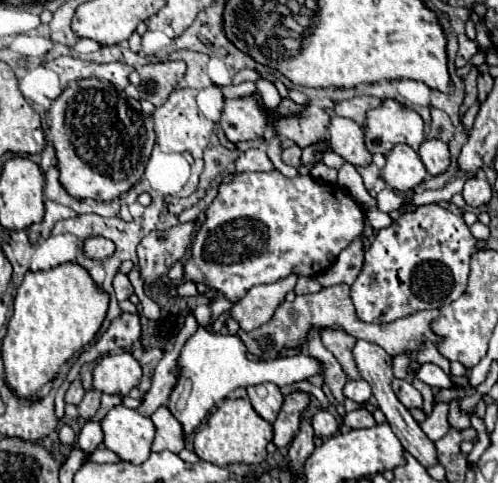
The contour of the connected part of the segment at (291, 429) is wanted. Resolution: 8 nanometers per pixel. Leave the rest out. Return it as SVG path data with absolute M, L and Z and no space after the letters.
M293 391L289 395L285 395L283 407L277 415L277 421L273 423L275 429L275 437L273 443L277 447L287 447L291 443L291 439L295 437L295 433L299 431L299 423L303 413L309 407L309 395L303 391Z

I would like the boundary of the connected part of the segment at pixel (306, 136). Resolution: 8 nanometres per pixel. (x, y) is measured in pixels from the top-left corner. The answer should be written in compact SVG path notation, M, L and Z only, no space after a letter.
M311 103L301 115L291 115L275 121L275 131L285 135L287 139L293 139L303 149L319 139L325 139L327 125L329 117L325 109Z

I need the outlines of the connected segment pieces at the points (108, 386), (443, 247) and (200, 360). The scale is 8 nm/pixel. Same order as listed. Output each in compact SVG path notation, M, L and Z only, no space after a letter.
M129 351L103 355L93 371L93 387L101 393L127 397L141 381L141 365Z
M437 203L421 205L415 211L407 211L393 219L393 223L377 231L375 241L365 253L363 269L351 285L351 301L355 305L357 319L365 323L391 323L395 319L413 315L423 309L441 309L447 303L457 301L467 289L469 259L477 251L479 239L475 239L463 221L461 213L453 213Z
M197 327L197 331L185 341L179 359L179 375L175 381L175 387L169 395L167 409L175 415L175 419L181 423L183 439L187 439L197 425L209 415L209 409L213 409L219 401L223 401L231 391L237 387L249 387L259 383L275 383L277 387L295 385L299 381L307 381L313 375L323 375L325 365L309 357L305 353L295 357L283 357L283 359L271 359L267 363L257 363L247 359L247 349L243 347L243 341L239 335L231 333L211 333L205 327Z

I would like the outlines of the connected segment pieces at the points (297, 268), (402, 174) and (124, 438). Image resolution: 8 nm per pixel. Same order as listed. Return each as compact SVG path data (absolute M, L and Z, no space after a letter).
M279 171L269 173L241 173L231 183L219 187L217 197L205 211L207 219L199 227L193 245L191 259L185 265L183 281L205 283L217 289L229 301L241 299L253 285L273 283L291 273L299 277L317 277L329 269L337 255L363 231L363 209L337 185L319 183L311 175L297 175L287 179Z
M395 145L387 155L387 165L381 171L381 177L395 191L411 191L427 177L427 169L417 155L407 145Z
M115 405L101 421L105 433L105 447L121 461L143 463L151 455L155 425L149 417L135 413L123 405Z

